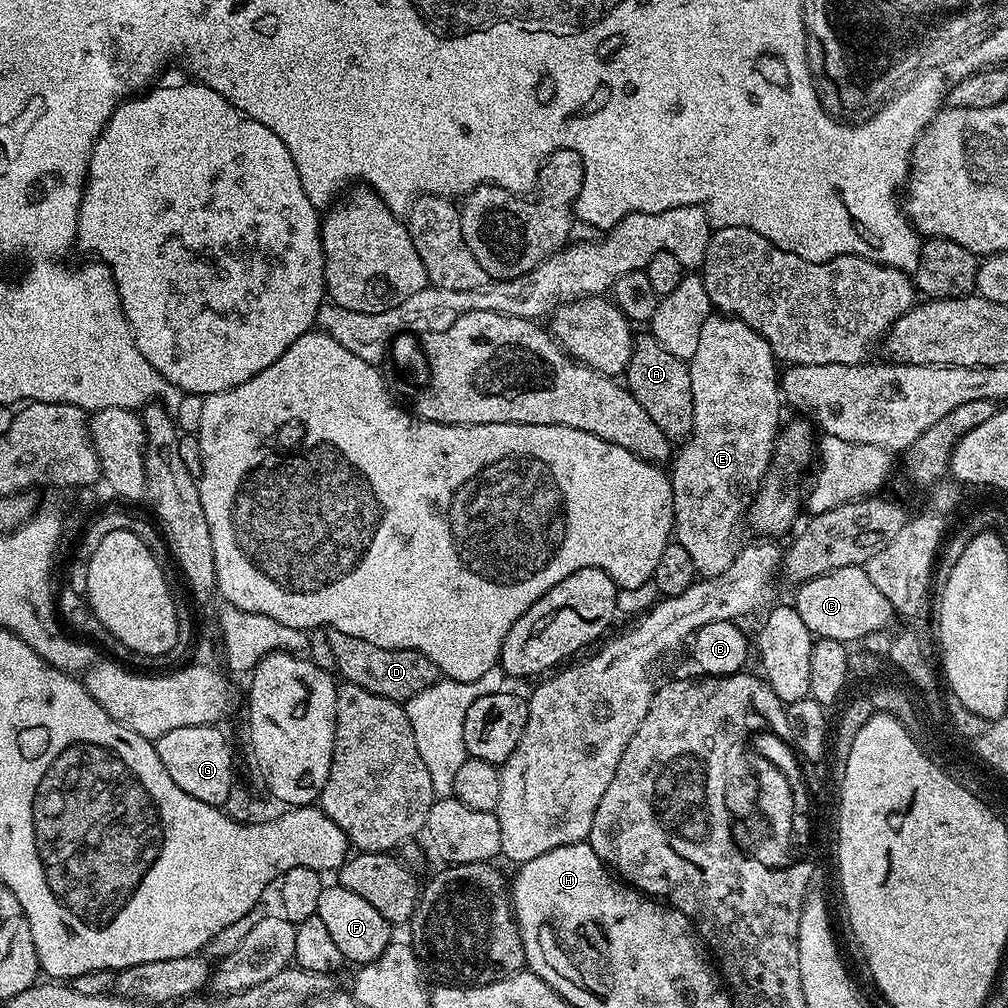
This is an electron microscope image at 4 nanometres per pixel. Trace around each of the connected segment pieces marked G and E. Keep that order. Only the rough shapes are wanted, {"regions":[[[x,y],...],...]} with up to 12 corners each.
{"regions":[[[219,727],[154,741],[166,774],[198,802],[230,794],[232,748]],[[709,314],[670,464],[675,543],[722,574],[774,460],[778,361]]]}

